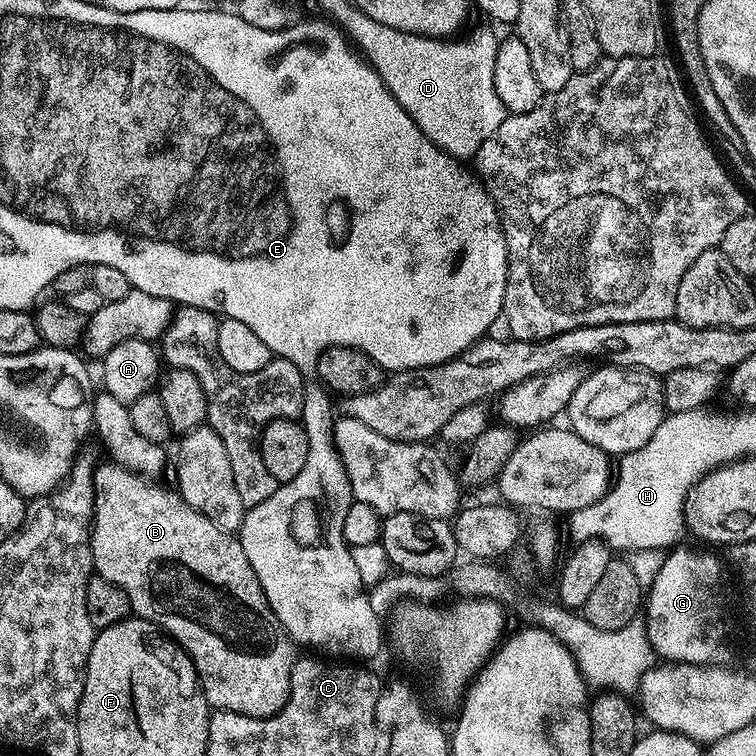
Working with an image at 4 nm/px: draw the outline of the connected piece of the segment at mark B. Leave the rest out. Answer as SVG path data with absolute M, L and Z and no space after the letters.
M97 463L92 473L92 482L96 488L96 503L92 507L90 539L92 542L92 567L95 575L106 578L106 582L114 582L114 586L118 586L118 590L126 590L126 598L130 598L133 613L139 619L155 624L161 632L167 634L183 648L196 668L196 679L200 682L200 691L203 692L213 709L258 717L272 716L275 712L280 712L288 700L290 674L294 662L298 659L298 648L288 636L287 630L275 617L274 610L271 609L270 602L267 601L266 594L263 593L262 586L259 585L258 577L254 574L254 567L250 566L250 561L246 558L246 551L242 548L239 538L233 533L218 530L218 526L214 526L214 522L210 522L210 518L198 514L198 510L191 508L181 498L179 491L173 490L171 487L169 487L170 489L163 488L159 484L161 482L159 479L141 476L139 472L132 472L120 464Z

